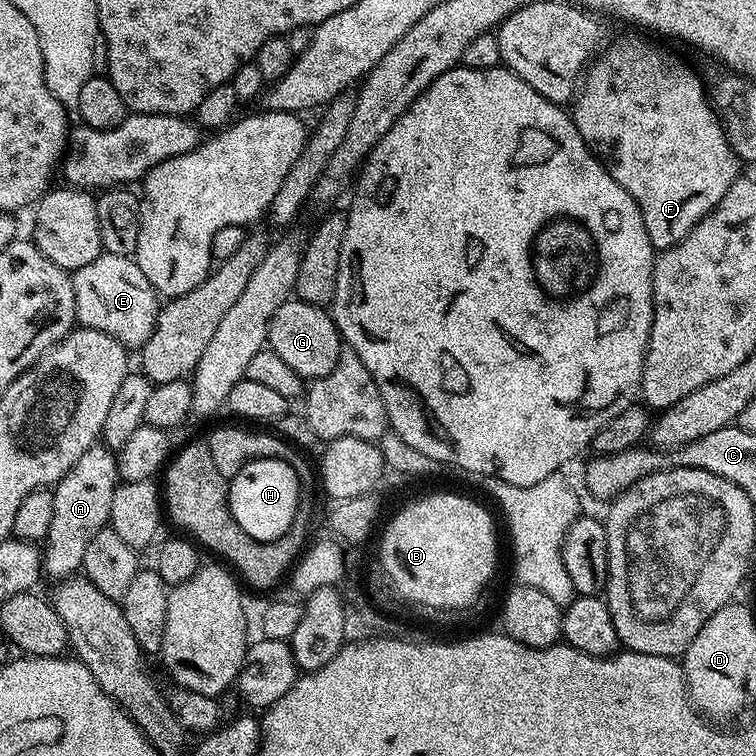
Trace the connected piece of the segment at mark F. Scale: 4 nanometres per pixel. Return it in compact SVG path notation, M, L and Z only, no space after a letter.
M624 36L621 40L614 41L608 49L606 48L589 63L583 73L582 87L574 100L576 109L571 109L570 115L572 121L576 123L578 134L582 134L584 141L599 157L608 172L616 172L614 182L618 182L618 186L622 186L622 190L626 190L626 194L630 194L630 198L634 198L634 202L640 208L642 222L646 226L646 234L650 238L653 249L672 248L678 242L682 242L682 238L686 238L686 234L690 234L690 230L694 230L694 226L698 226L698 222L702 222L702 218L706 218L706 214L710 214L714 210L714 206L718 206L718 202L722 202L726 190L730 190L732 183L741 175L742 162L734 154L732 147L728 145L728 136L724 133L724 123L721 122L713 101L706 91L706 84L696 77L694 69L687 68L674 53L667 52L666 49L659 48L658 45L651 44L650 41L643 40L640 36Z

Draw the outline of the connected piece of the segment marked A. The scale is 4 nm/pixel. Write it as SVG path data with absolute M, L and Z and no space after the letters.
M97 442L51 489L54 498L54 518L50 530L42 541L42 572L52 582L69 579L83 569L86 546L90 538L108 524L110 502L114 502L114 490L118 483L117 453Z

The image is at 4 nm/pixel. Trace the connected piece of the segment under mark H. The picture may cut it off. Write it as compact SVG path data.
M251 460L238 474L228 480L228 509L255 540L276 540L287 536L290 526L296 523L296 512L302 503L302 485L296 472L284 460Z

